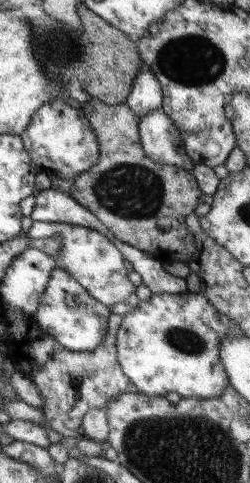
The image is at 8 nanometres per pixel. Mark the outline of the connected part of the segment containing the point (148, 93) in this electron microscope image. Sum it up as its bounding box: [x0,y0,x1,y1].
[125,65,162,117]

